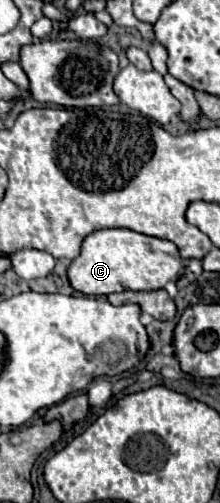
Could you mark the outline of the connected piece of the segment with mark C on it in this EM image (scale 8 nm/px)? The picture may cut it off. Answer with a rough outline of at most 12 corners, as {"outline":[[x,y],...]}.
{"outline":[[131,229],[85,237],[67,277],[85,295],[155,291],[185,267]]}

